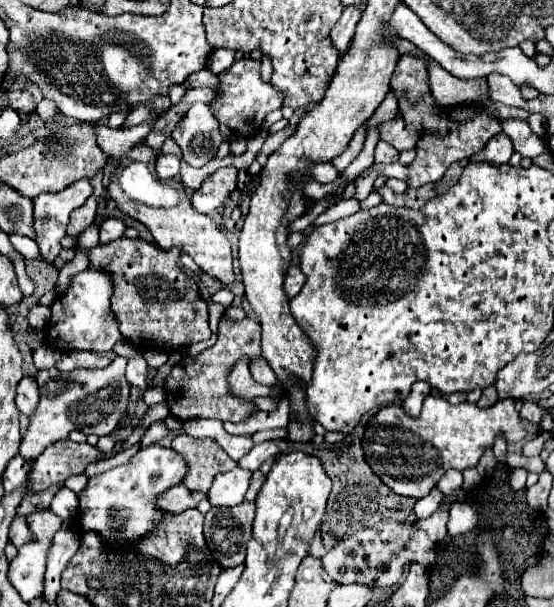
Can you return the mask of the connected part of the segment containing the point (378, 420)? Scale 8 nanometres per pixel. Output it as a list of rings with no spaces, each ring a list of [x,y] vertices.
[[[427,395],[417,417],[405,413],[403,405],[387,405],[379,409],[365,427],[363,451],[365,461],[373,473],[397,495],[427,497],[437,485],[441,475],[455,467],[475,467],[485,447],[491,447],[497,433],[505,433],[507,441],[521,441],[527,429],[521,425],[519,413],[513,407],[513,399],[497,401],[495,405],[481,409],[475,403],[449,405],[441,397]]]

